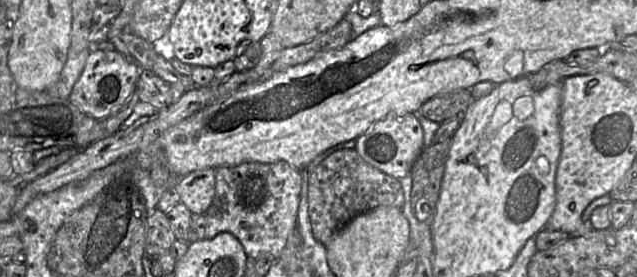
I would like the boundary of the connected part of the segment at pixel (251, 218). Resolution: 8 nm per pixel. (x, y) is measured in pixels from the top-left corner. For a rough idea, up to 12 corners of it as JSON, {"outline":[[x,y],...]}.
{"outline":[[286,161],[216,169],[207,240],[277,260],[302,175]]}

